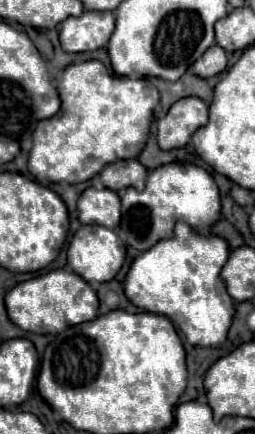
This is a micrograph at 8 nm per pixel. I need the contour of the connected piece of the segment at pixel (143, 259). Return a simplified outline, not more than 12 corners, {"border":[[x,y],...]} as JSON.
{"border":[[185,222],[139,254],[125,296],[193,346],[227,338],[229,244]]}

